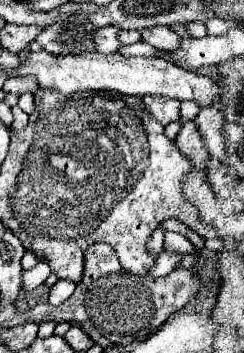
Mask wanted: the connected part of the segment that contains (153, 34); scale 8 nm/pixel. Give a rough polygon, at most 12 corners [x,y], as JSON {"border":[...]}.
{"border":[[168,26],[142,30],[142,40],[166,52],[180,48],[178,34]]}

